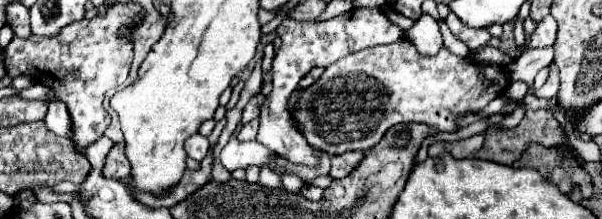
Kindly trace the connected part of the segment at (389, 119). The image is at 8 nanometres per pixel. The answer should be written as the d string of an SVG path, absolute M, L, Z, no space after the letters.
M401 38L399 42L387 46L353 52L327 66L321 80L303 90L301 106L297 108L293 120L297 130L303 132L307 142L317 150L325 150L331 156L349 150L367 152L391 126L401 122L423 122L427 126L435 126L439 132L457 132L459 118L485 108L493 98L501 96L507 86L509 78L505 68L499 64L475 64L467 58L451 54L447 48L441 48L435 56L423 56L407 38Z

